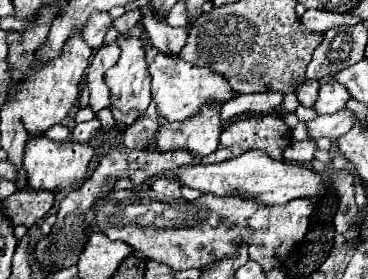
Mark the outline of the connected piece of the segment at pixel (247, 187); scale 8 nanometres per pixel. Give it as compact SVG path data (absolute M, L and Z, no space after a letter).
M247 150L241 156L229 158L219 164L197 164L197 166L181 166L171 176L181 186L195 188L203 194L213 196L239 196L253 198L261 204L287 204L295 198L311 198L321 188L321 178L299 164L287 164L281 160L273 160L261 150Z

